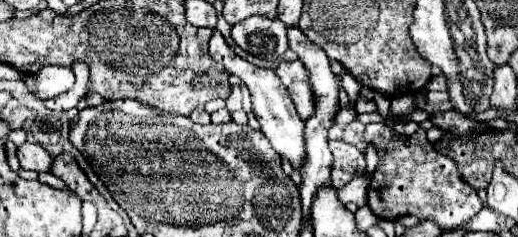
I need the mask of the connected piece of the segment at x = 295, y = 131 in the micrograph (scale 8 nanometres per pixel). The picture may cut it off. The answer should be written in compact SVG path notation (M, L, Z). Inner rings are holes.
M214 30L214 36L210 40L210 56L212 60L224 64L224 68L238 76L250 90L252 94L252 110L260 122L260 128L262 132L266 134L266 138L272 142L272 148L282 156L286 158L294 170L300 170L304 166L304 160L306 160L306 150L304 150L304 120L298 116L286 88L282 86L280 78L276 76L274 70L270 68L260 68L260 66L254 66L246 60L242 60L240 56L236 56L230 46L224 42L222 34L218 30Z

